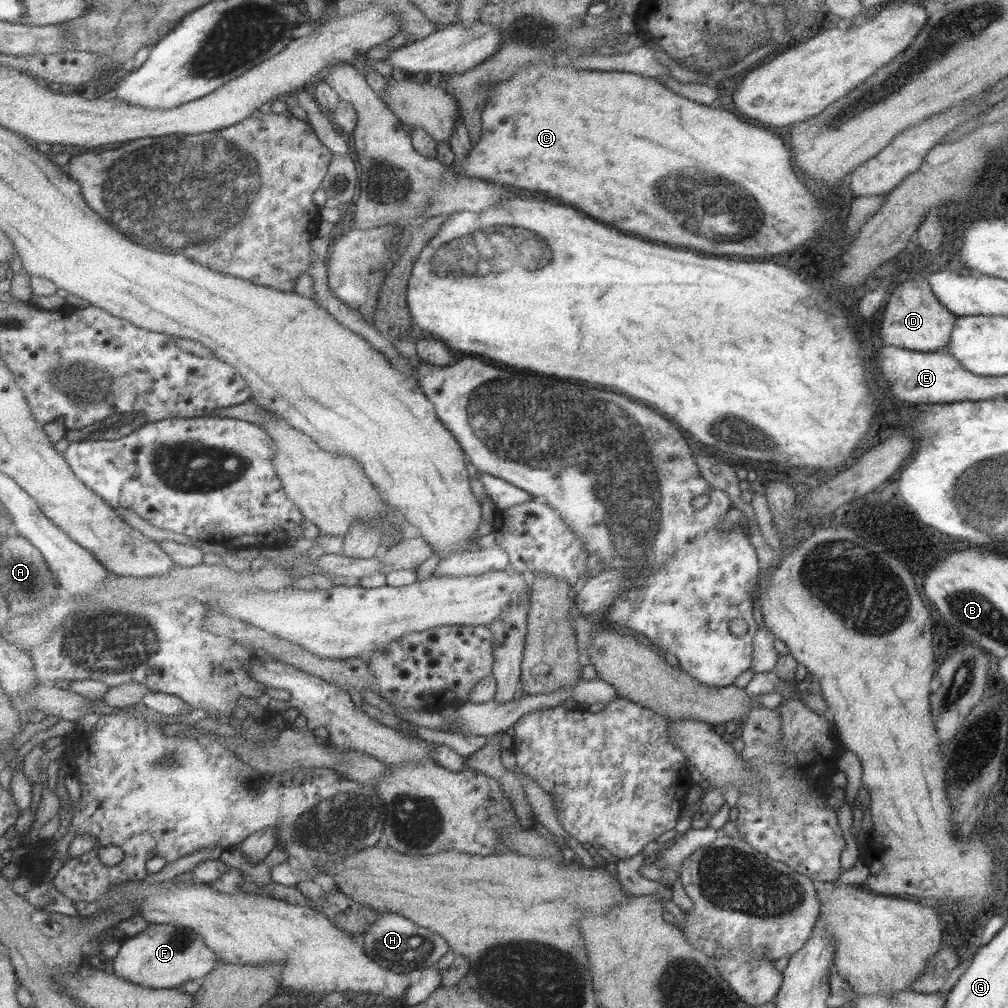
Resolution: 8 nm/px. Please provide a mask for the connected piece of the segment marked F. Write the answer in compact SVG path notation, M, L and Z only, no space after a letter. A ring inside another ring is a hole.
M150 923L132 937L122 938L112 960L116 977L149 988L177 987L187 980L202 981L218 962L197 931L173 923Z

